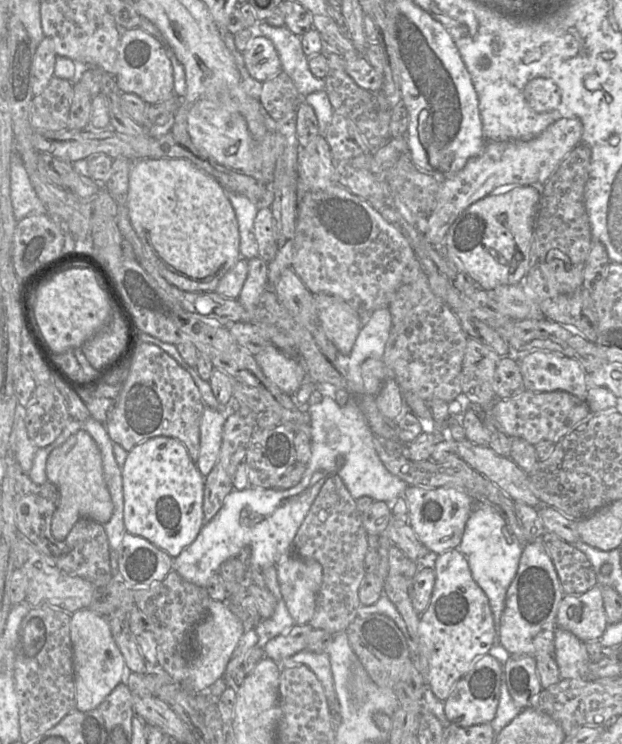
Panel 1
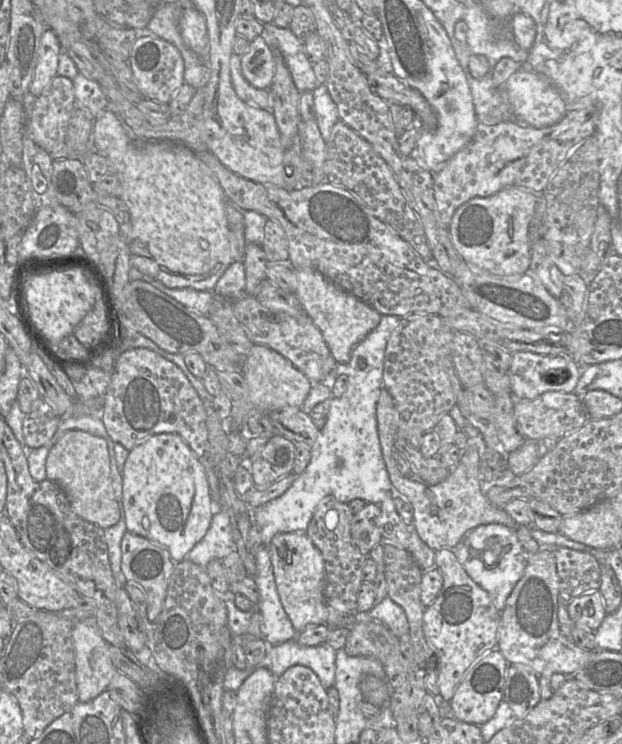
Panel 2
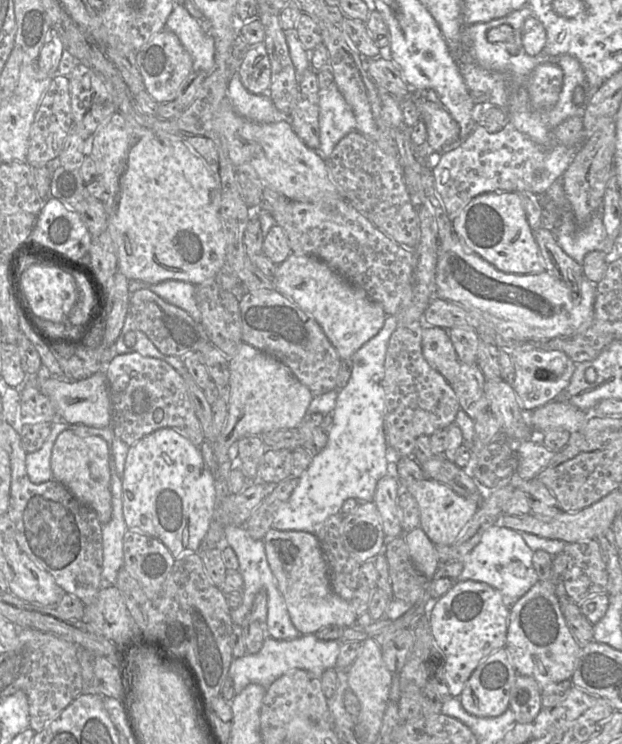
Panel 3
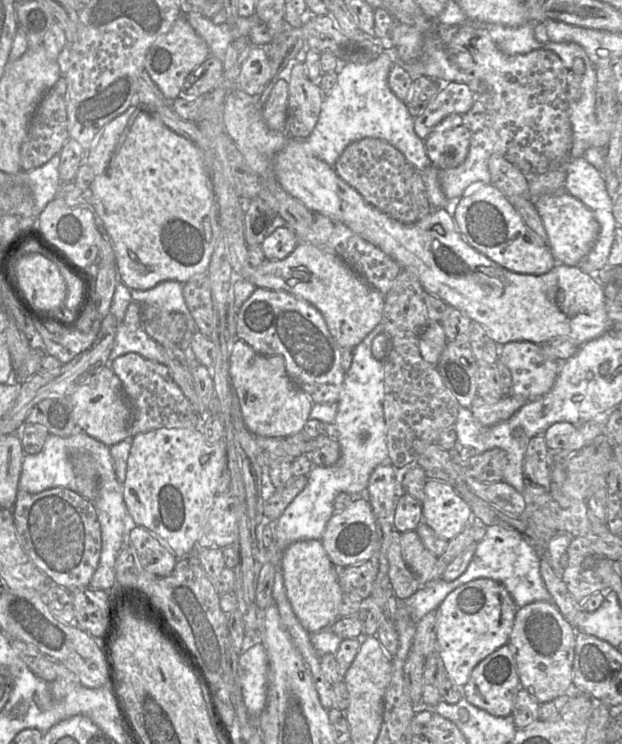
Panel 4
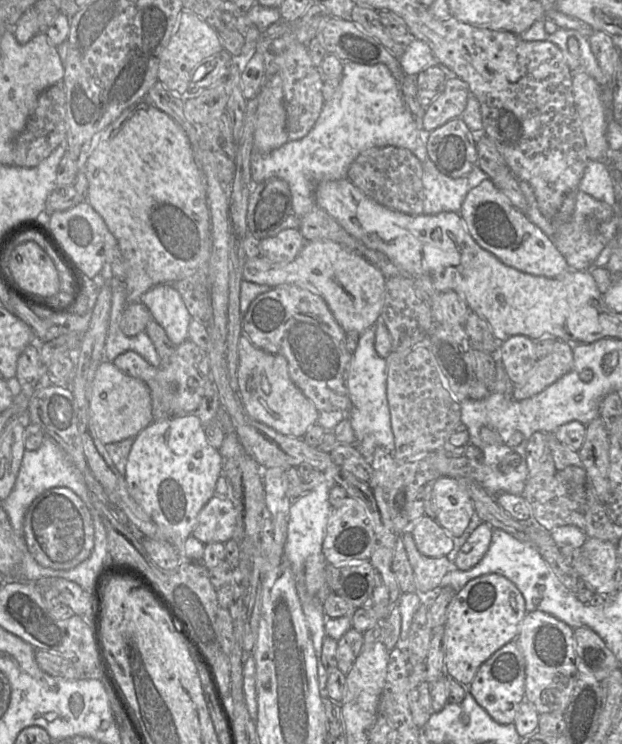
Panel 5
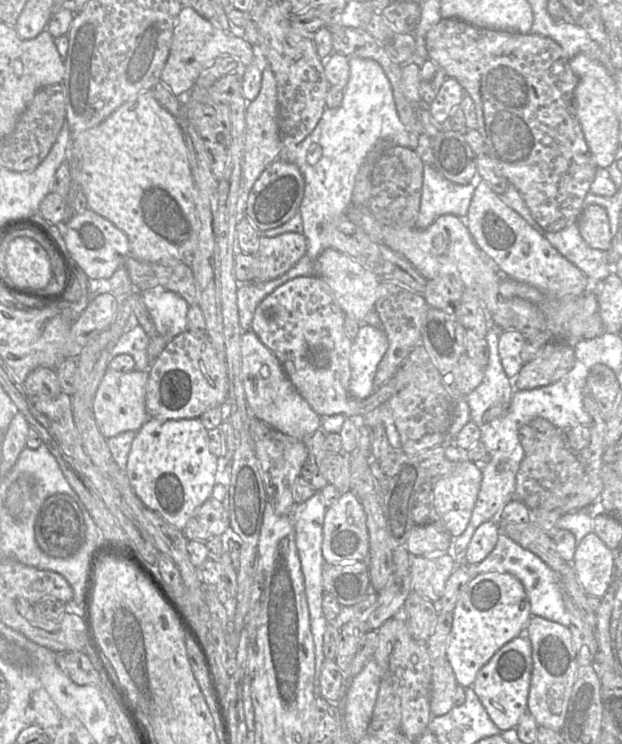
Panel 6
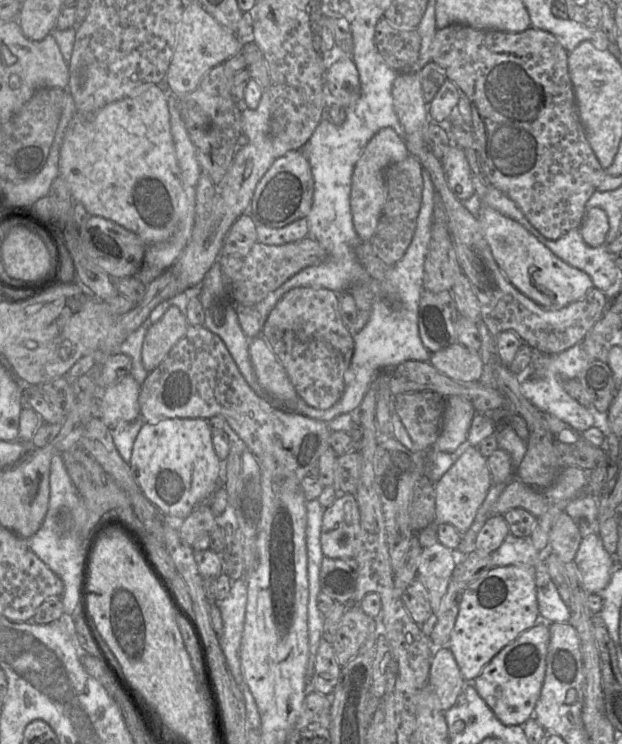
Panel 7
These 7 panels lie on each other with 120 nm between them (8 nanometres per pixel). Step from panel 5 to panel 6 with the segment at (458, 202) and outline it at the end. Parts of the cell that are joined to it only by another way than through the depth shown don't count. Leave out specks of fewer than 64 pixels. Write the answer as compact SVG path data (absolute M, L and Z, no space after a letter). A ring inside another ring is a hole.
M425 165L416 227L425 229L443 214L452 214L465 220L477 186L472 183L467 185L453 183L435 166Z

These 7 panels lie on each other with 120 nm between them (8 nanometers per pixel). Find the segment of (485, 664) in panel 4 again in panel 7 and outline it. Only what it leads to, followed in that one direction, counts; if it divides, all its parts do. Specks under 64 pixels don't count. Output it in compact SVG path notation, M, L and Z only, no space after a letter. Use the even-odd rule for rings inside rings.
M538 621L531 629L505 646L474 679L474 687L479 696L506 726L523 725L533 716L545 678L549 624Z

